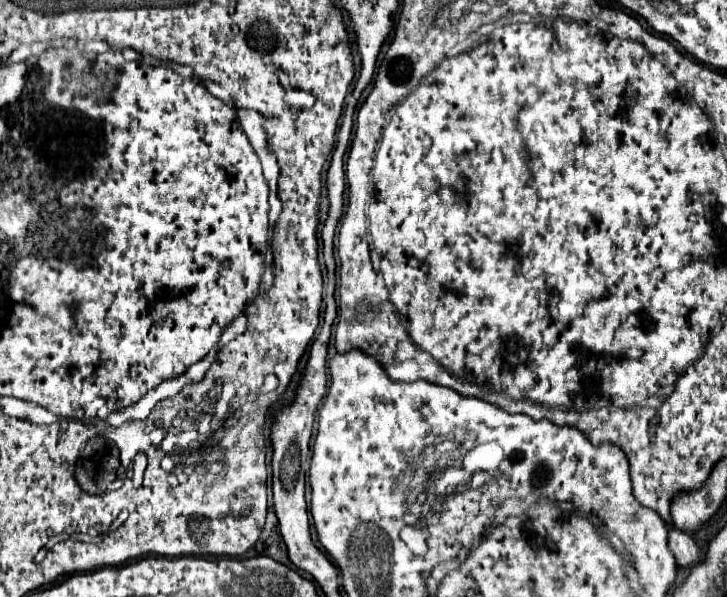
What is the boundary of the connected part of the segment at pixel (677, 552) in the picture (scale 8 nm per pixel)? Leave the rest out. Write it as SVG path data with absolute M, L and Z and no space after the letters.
M677 528L669 530L669 548L679 566L691 566L699 562L699 548L687 532L681 532Z

